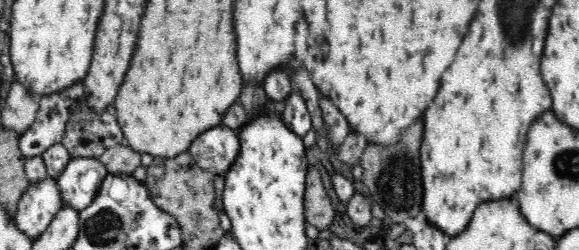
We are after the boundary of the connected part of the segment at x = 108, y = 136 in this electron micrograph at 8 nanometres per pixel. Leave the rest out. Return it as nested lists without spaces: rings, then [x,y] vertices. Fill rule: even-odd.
[[[82,102],[80,110],[69,113],[61,143],[72,159],[99,160],[106,148],[125,144],[126,137],[122,134],[113,105],[102,114],[95,114]]]

